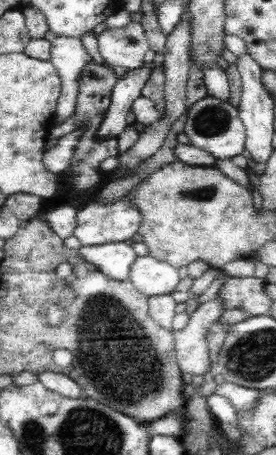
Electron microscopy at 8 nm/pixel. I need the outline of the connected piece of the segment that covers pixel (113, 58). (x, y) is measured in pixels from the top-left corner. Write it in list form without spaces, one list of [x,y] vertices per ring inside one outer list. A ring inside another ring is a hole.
[[[131,21],[122,28],[101,28],[97,32],[96,38],[98,39],[98,50],[101,57],[103,57],[106,65],[112,67],[117,65],[117,67],[125,67],[128,70],[141,67],[143,56],[149,49],[145,30],[141,23],[137,23],[136,21]]]

